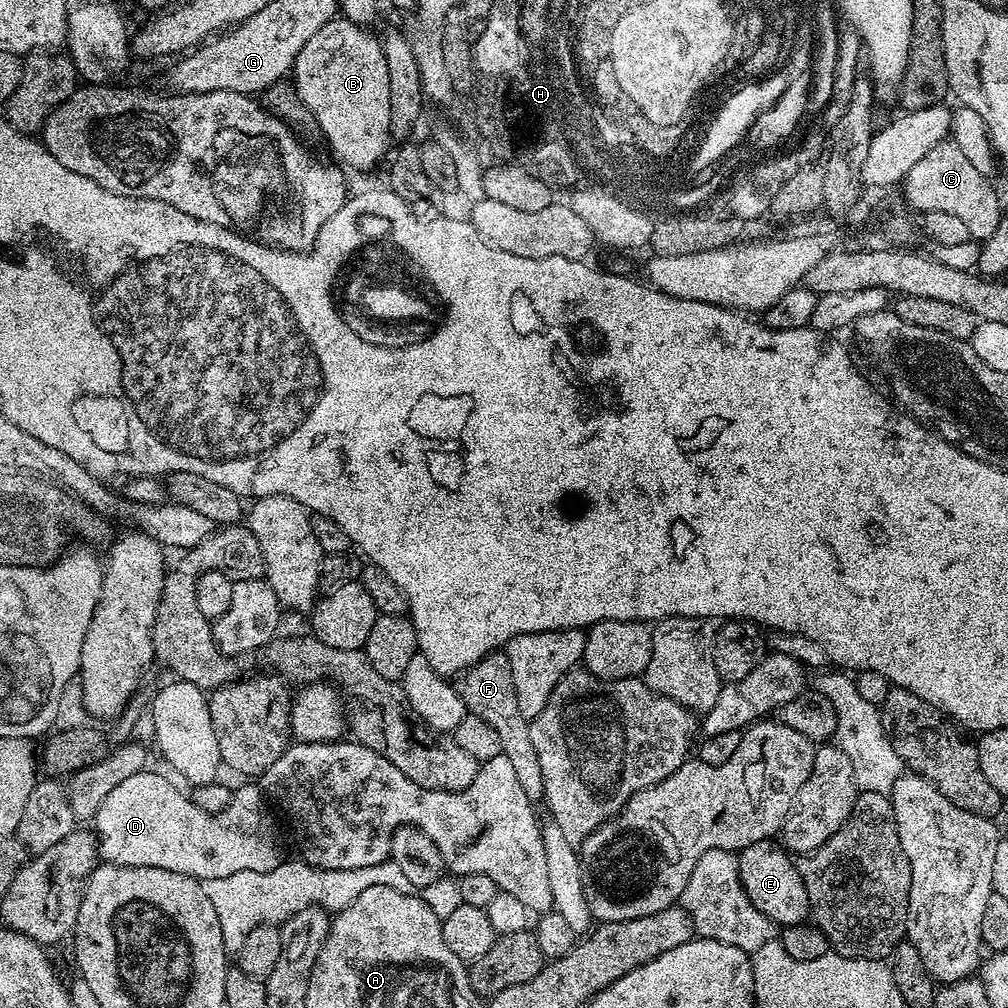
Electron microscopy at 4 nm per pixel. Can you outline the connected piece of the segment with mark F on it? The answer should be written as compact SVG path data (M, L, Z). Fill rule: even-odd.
M503 651L489 652L474 666L455 677L456 693L462 698L467 715L482 718L498 734L502 741L502 755L510 758L516 777L522 785L526 798L534 802L543 801L542 766L538 766L538 753L534 750L534 741L530 739L530 721L522 718L518 707L518 698L514 694L514 677L510 675L510 662Z

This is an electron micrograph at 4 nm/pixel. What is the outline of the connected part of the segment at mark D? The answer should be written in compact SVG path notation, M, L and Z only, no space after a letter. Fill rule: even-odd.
M145 770L138 774L133 774L130 778L125 778L119 786L114 786L114 790L110 790L108 795L108 803L106 805L106 813L108 812L108 832L100 832L98 836L98 856L101 861L109 864L125 864L126 866L154 866L162 870L174 870L178 874L186 874L193 876L195 880L205 881L210 878L227 878L230 874L238 874L239 872L269 872L274 870L282 863L282 855L280 856L280 844L276 841L276 824L272 821L272 816L268 813L269 805L266 803L266 797L255 783L248 782L245 788L236 788L232 794L230 806L226 806L226 810L222 810L218 814L210 815L206 810L198 810L198 806L194 806L191 795L187 791L179 792L170 781L164 776L159 776L156 772Z

